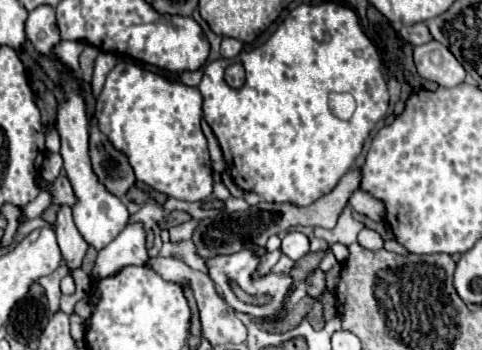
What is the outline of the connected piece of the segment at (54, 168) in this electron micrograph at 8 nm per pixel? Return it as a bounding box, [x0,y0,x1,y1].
[41,154,63,184]

